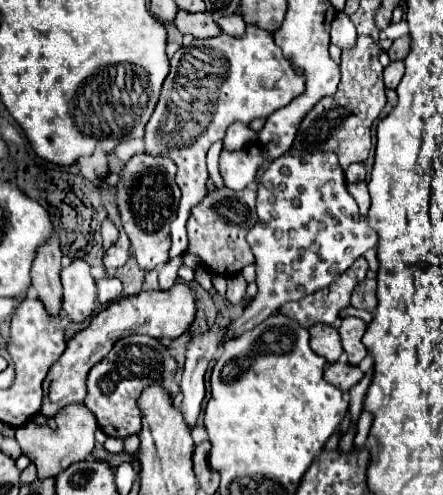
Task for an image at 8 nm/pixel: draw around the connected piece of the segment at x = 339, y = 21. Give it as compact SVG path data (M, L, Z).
M339 12L331 24L331 44L339 46L341 50L347 50L353 48L355 42L357 42L357 32L351 18Z

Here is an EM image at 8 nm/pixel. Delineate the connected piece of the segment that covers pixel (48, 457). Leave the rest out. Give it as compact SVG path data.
M79 402L79 404L65 406L53 418L53 424L57 424L57 430L53 430L53 426L35 426L33 422L27 422L23 428L15 430L15 438L21 446L21 450L27 452L31 462L37 466L37 476L39 478L57 476L69 464L85 460L93 452L93 446L95 446L93 434L99 426L97 426L97 420L95 420L93 412L89 412L85 404Z

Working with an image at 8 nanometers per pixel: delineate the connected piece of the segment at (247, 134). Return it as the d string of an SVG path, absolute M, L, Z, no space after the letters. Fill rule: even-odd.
M235 122L227 128L227 134L223 138L223 148L225 150L239 150L239 148L253 144L255 138L257 138L257 134L247 124Z

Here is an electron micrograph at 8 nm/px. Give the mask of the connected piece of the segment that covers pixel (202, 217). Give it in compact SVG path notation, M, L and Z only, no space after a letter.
M217 188L213 192L207 192L203 196L203 200L193 206L191 210L191 216L189 216L189 222L187 222L187 230L189 230L189 250L191 254L199 256L201 262L215 274L221 274L221 276L231 276L231 274L237 274L241 272L245 266L253 264L253 252L247 244L247 232L255 226L255 192L245 188L243 192L235 192L235 190L229 190L229 188Z

